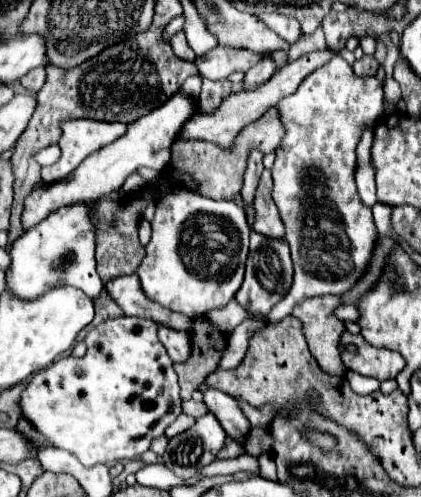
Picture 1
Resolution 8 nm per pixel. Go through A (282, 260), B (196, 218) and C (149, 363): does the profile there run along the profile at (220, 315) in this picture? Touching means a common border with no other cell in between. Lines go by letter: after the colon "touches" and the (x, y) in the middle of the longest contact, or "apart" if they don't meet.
A: touches (243, 307)
B: touches (219, 307)
C: apart

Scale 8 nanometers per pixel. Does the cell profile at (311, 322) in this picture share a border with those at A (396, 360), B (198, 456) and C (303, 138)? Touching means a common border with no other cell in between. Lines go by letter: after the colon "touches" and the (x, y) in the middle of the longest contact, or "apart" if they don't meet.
A: touches (339, 351)
B: apart
C: touches (313, 296)

